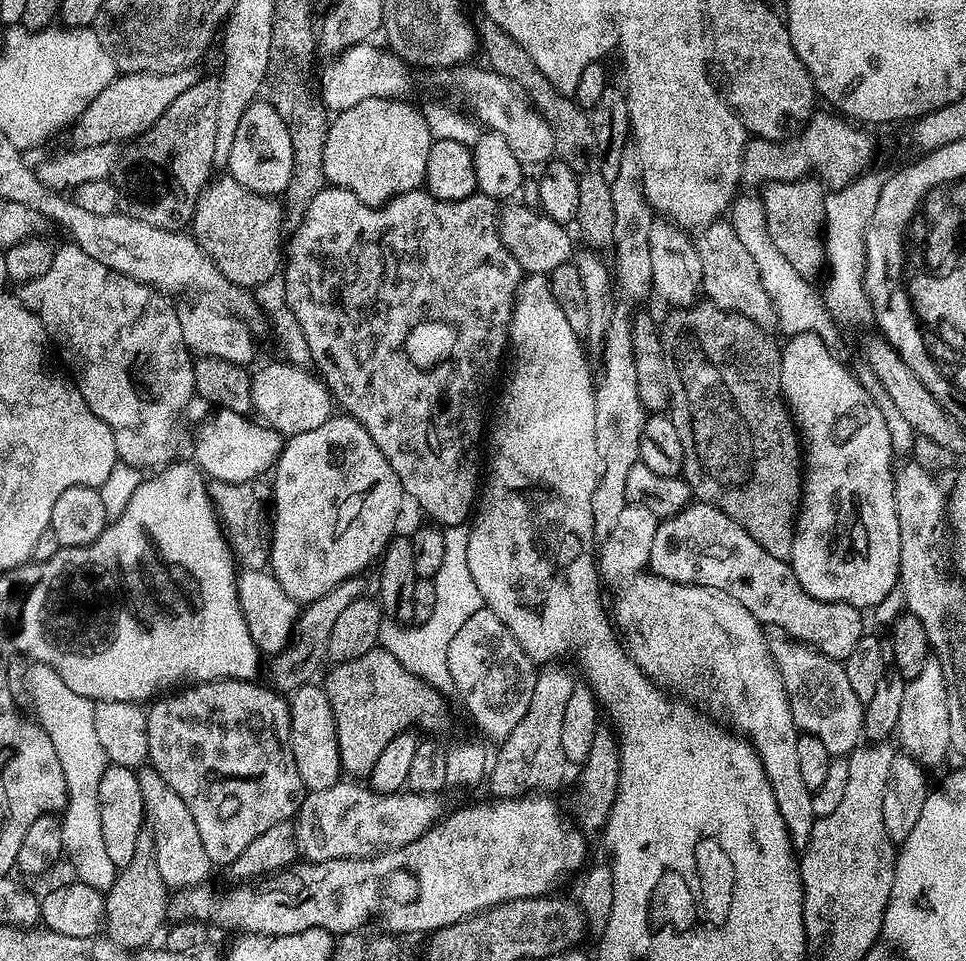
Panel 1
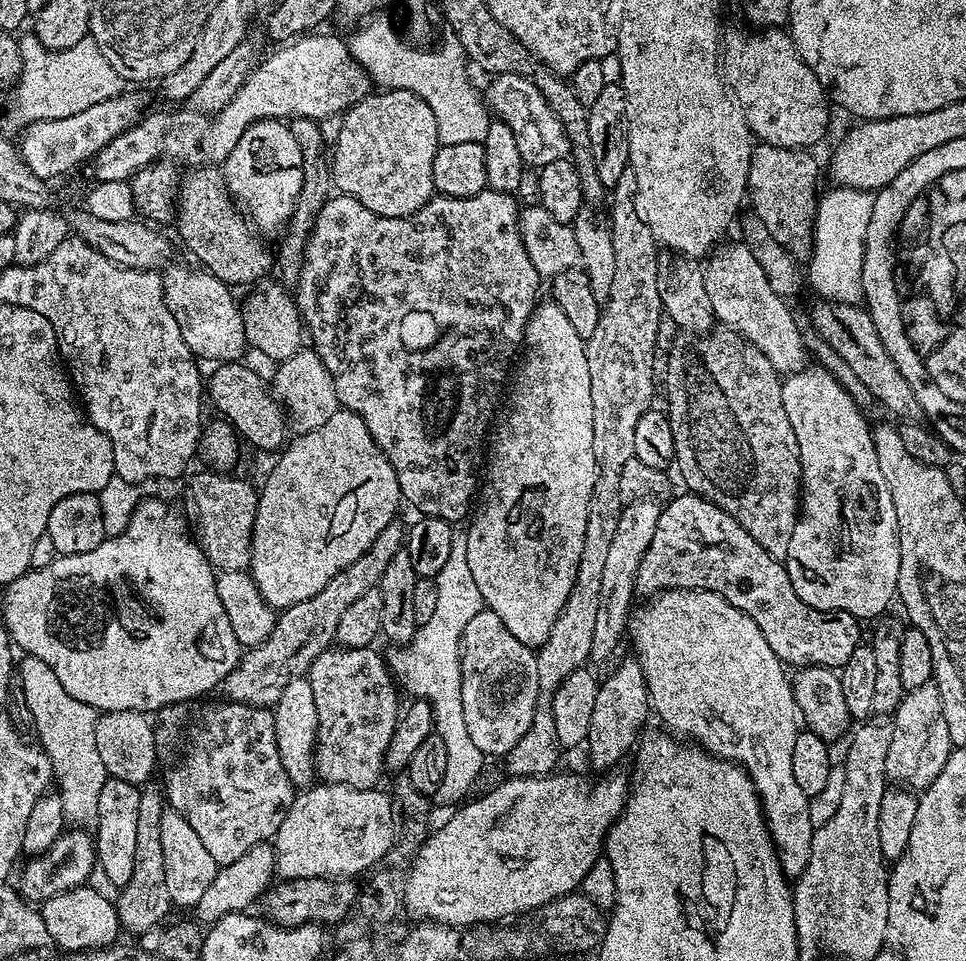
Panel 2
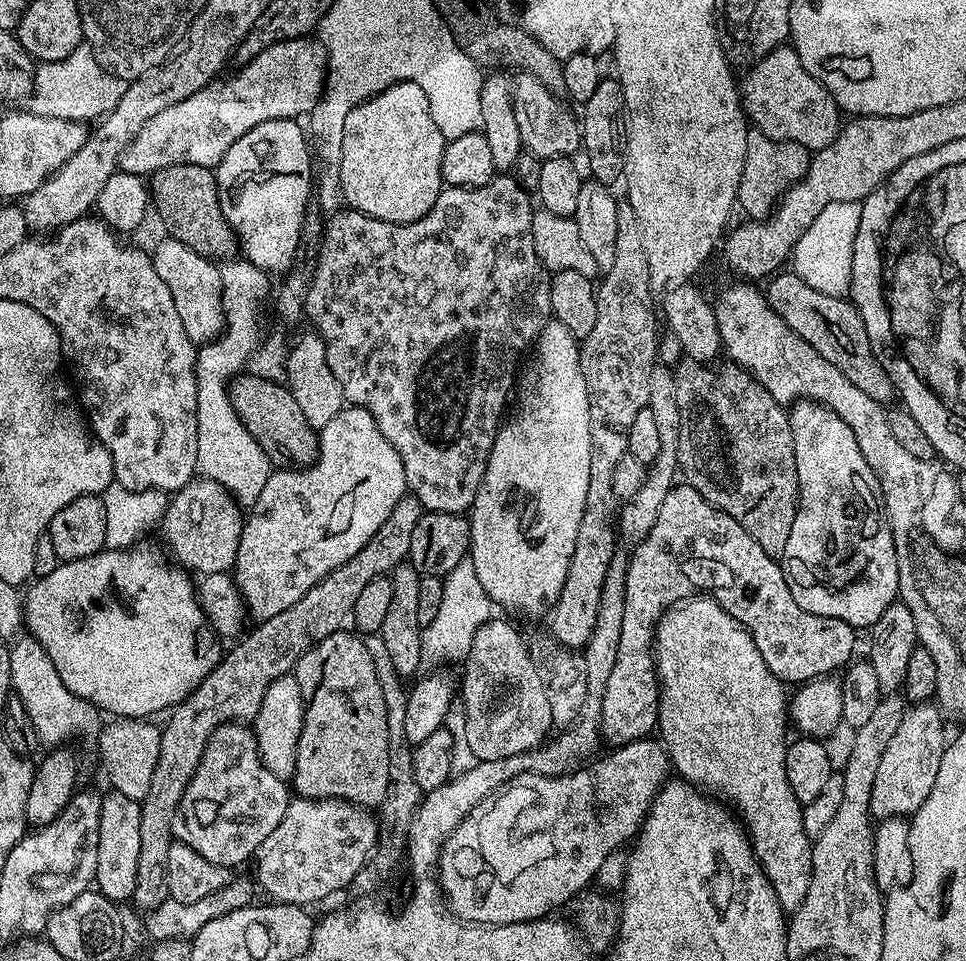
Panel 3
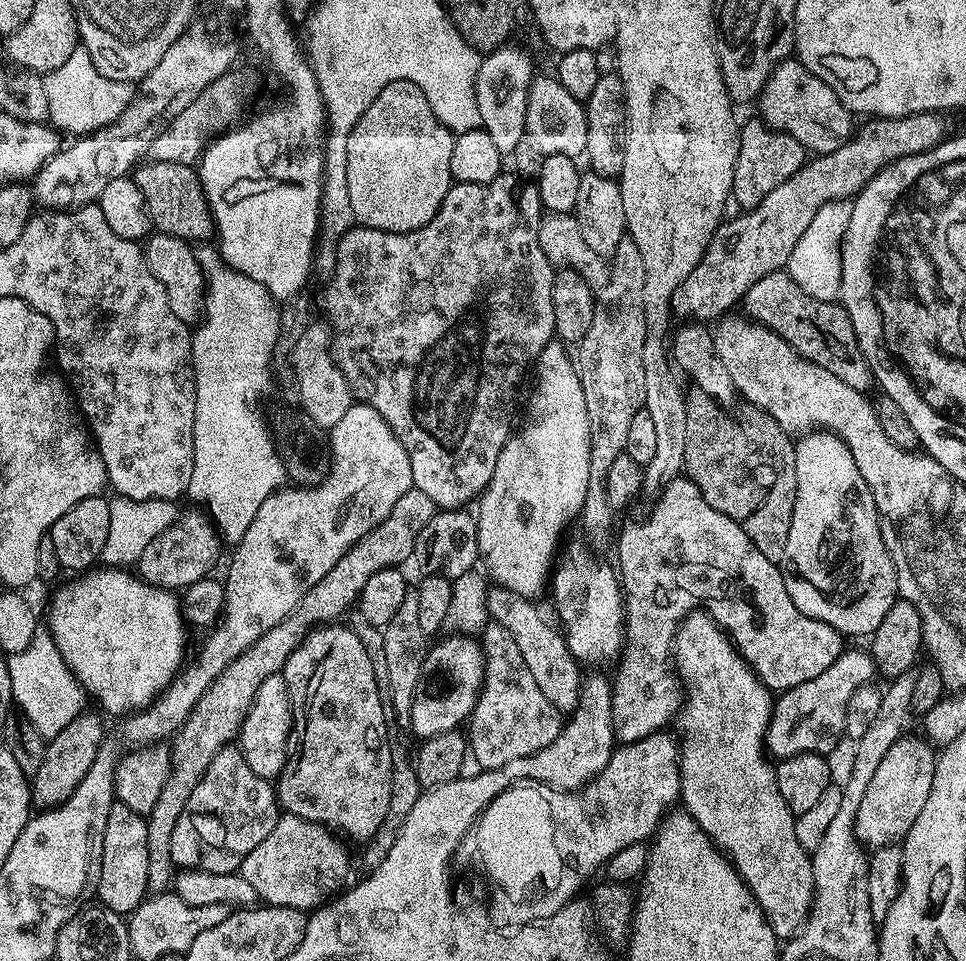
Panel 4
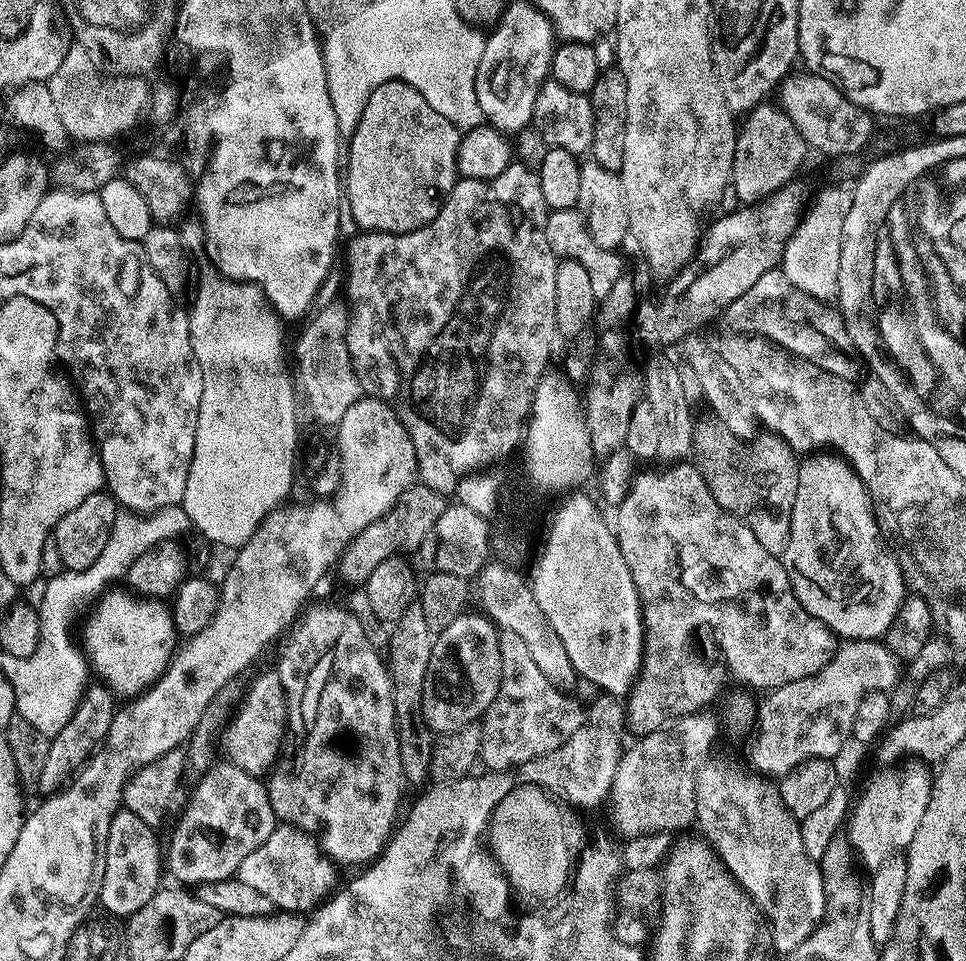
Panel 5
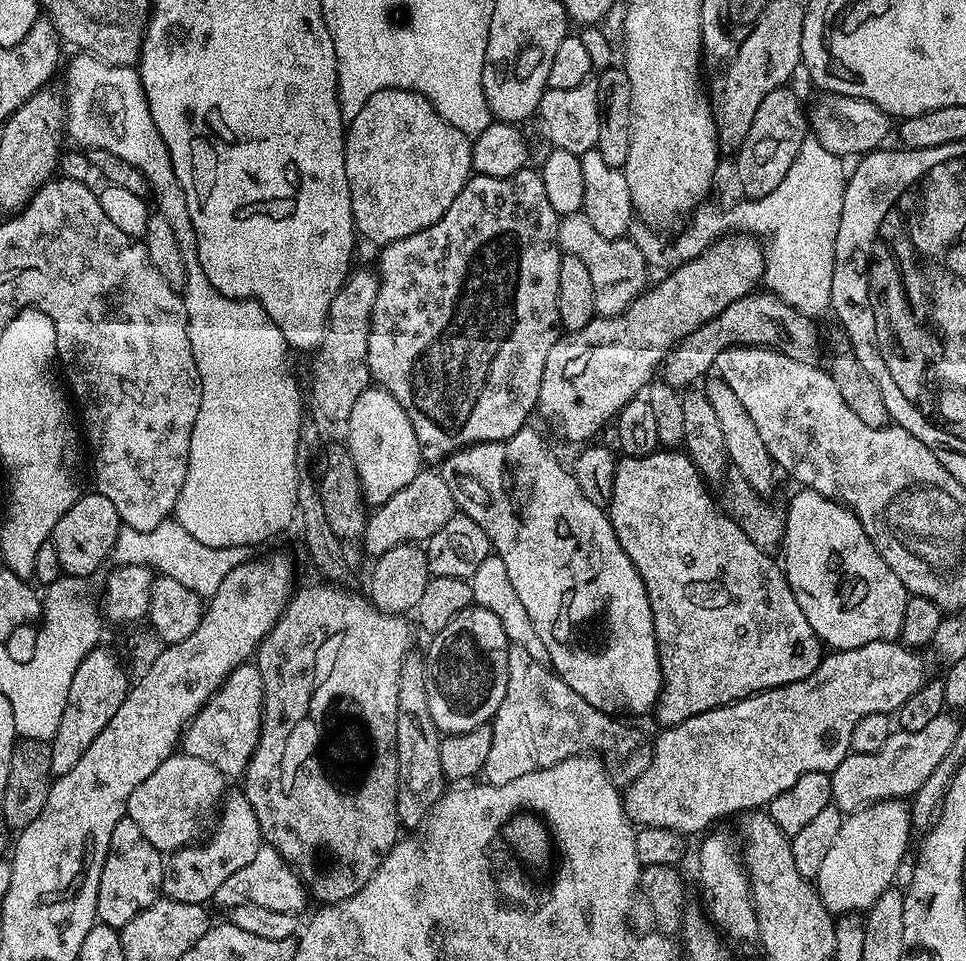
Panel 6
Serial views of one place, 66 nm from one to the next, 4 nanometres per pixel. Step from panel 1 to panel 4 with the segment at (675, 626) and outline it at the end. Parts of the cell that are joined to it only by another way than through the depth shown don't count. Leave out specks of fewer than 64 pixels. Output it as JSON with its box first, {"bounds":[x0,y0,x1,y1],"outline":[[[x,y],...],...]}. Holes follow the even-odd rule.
{"bounds":[674,614,814,938],"outline":[[[689,614],[684,617],[682,623],[677,627],[674,637],[674,668],[678,673],[679,683],[682,685],[682,707],[674,720],[674,728],[680,731],[678,735],[678,763],[680,766],[680,800],[688,815],[698,822],[698,826],[706,835],[716,843],[717,848],[731,860],[737,872],[740,873],[748,889],[754,894],[754,898],[760,903],[760,909],[768,919],[768,925],[774,930],[778,938],[791,938],[799,932],[804,924],[809,910],[812,908],[812,895],[814,890],[814,874],[812,873],[812,858],[810,852],[799,844],[795,837],[796,816],[786,806],[786,798],[778,790],[776,781],[776,769],[770,763],[766,755],[766,737],[768,734],[768,723],[772,717],[772,705],[774,696],[769,689],[757,678],[755,672],[748,667],[743,656],[736,651],[731,639],[726,635],[723,628],[707,614]]]}

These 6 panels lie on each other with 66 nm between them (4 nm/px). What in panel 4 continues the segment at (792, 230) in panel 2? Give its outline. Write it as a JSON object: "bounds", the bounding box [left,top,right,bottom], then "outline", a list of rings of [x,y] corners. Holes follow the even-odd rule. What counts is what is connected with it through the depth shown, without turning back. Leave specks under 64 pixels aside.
{"bounds":[732,119,806,209],"outline":[[[763,119],[743,121],[740,129],[740,145],[738,146],[738,162],[734,166],[734,182],[732,183],[733,201],[737,200],[741,209],[757,208],[774,190],[774,186],[782,186],[786,178],[799,172],[806,163],[806,150],[790,134],[776,132],[768,127]]]}

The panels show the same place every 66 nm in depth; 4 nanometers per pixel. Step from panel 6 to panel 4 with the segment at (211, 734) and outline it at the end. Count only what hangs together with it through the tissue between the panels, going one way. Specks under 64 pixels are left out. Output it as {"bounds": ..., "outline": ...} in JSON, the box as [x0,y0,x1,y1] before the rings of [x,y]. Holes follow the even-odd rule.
{"bounds":[238,675,294,781],"outline":[[[283,675],[268,677],[258,688],[253,705],[239,730],[238,747],[250,770],[254,770],[254,774],[258,774],[263,780],[275,781],[284,768],[284,751],[288,748],[288,735],[292,732],[292,708],[294,709],[294,704],[288,698],[288,683],[284,681]]]}

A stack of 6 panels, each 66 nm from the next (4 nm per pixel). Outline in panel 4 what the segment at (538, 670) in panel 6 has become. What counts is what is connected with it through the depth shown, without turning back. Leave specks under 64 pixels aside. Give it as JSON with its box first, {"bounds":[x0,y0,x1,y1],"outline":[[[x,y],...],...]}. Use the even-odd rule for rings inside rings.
{"bounds":[466,622,562,769],"outline":[[[488,622],[482,631],[484,653],[484,681],[480,685],[480,696],[466,724],[466,739],[471,759],[477,760],[481,769],[501,768],[514,758],[526,758],[554,742],[562,727],[561,713],[546,702],[546,694],[538,690],[530,666],[518,650],[518,642],[495,622]]]}

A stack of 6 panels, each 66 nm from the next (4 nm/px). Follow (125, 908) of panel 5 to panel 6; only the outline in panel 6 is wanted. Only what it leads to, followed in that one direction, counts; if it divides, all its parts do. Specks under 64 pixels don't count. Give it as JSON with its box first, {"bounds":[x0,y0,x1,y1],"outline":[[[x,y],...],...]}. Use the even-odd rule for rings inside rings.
{"bounds":[96,814,165,929],"outline":[[[125,814],[114,826],[114,834],[110,838],[110,852],[106,862],[102,866],[102,878],[98,882],[98,902],[96,903],[96,915],[99,923],[109,924],[111,928],[122,929],[142,910],[146,910],[161,895],[164,887],[165,857],[150,842],[146,842],[146,834],[142,834],[138,822]]]}

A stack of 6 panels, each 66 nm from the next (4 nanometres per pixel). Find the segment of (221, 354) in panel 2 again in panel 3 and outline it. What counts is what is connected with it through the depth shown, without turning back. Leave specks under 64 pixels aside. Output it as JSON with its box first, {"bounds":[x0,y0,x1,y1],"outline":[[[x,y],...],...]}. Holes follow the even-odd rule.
{"bounds":[150,238,224,346],"outline":[[[163,238],[156,244],[156,249],[151,249],[150,255],[152,257],[152,265],[154,270],[158,270],[158,278],[162,278],[162,282],[166,282],[166,290],[170,290],[170,298],[174,298],[174,310],[178,310],[178,318],[182,318],[182,327],[186,329],[186,334],[192,339],[193,344],[197,346],[203,346],[215,342],[220,337],[221,332],[224,330],[224,295],[222,294],[222,286],[224,281],[220,278],[220,268],[217,267],[213,261],[209,260],[208,257],[198,254],[194,250],[190,250],[190,246],[184,245],[182,242],[173,240],[171,238]]]}

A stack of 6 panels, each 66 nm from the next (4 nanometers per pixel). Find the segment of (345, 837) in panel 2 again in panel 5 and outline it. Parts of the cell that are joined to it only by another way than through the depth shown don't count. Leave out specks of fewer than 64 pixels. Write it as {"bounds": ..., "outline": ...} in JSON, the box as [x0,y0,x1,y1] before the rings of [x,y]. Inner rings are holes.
{"bounds":[238,824,338,914],"outline":[[[280,824],[258,850],[254,850],[249,857],[243,860],[238,879],[246,886],[251,886],[253,890],[258,890],[258,894],[270,898],[270,902],[277,909],[293,914],[308,914],[323,904],[329,893],[337,887],[335,870],[338,870],[337,865],[324,855],[313,835],[295,825]]]}

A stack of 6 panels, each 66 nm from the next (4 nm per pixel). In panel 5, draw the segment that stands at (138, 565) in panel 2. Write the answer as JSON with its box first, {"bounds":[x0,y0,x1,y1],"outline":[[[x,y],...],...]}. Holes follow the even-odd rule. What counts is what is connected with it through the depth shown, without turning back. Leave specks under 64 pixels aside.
{"bounds":[82,588,178,698],"outline":[[[115,588],[108,590],[113,592],[105,591],[99,597],[100,605],[89,614],[84,624],[82,652],[91,671],[100,675],[99,683],[113,697],[135,698],[167,670],[178,647],[178,633],[169,605],[163,599],[137,599],[131,591]]]}

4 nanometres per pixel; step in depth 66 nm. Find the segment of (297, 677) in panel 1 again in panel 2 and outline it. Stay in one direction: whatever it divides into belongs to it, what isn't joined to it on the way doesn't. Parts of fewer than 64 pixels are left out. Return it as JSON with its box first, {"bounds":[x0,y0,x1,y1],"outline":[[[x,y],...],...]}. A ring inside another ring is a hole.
{"bounds":[222,519,406,707],"outline":[[[399,519],[392,520],[378,538],[358,558],[358,562],[350,562],[346,570],[334,574],[314,598],[306,598],[306,602],[298,602],[294,606],[283,609],[278,615],[271,636],[266,642],[256,647],[245,649],[241,653],[238,666],[224,679],[222,691],[229,700],[240,704],[258,705],[260,707],[273,707],[282,691],[295,676],[303,676],[308,668],[326,649],[333,647],[338,630],[338,622],[342,613],[350,607],[354,598],[366,594],[366,590],[377,587],[386,570],[386,565],[394,558],[394,554],[402,551],[406,544],[406,528],[400,525]]]}

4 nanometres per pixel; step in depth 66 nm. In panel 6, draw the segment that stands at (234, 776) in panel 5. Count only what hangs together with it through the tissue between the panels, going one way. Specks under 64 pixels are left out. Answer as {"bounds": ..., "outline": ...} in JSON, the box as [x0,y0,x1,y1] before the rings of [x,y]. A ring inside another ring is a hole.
{"bounds":[162,791,262,905],"outline":[[[229,791],[225,795],[219,816],[220,821],[217,822],[212,837],[205,842],[204,848],[178,848],[167,857],[162,889],[167,899],[207,905],[215,897],[218,886],[222,886],[222,882],[226,882],[230,874],[238,874],[238,870],[242,870],[242,866],[246,866],[246,862],[250,862],[258,853],[262,845],[258,814],[244,797],[243,791]]]}

